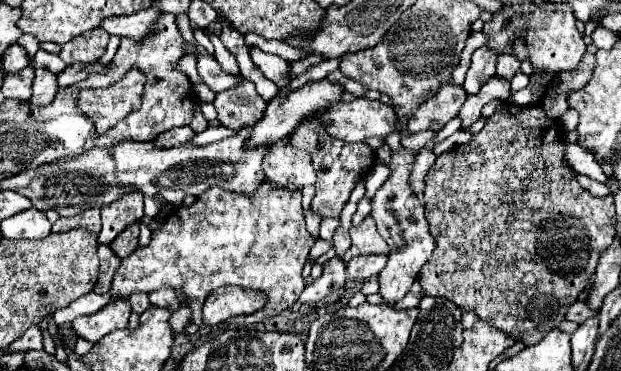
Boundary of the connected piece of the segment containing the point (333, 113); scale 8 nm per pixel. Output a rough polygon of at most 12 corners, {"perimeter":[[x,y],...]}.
{"perimeter":[[379,100],[339,102],[321,114],[345,142],[385,138],[395,112]]}

